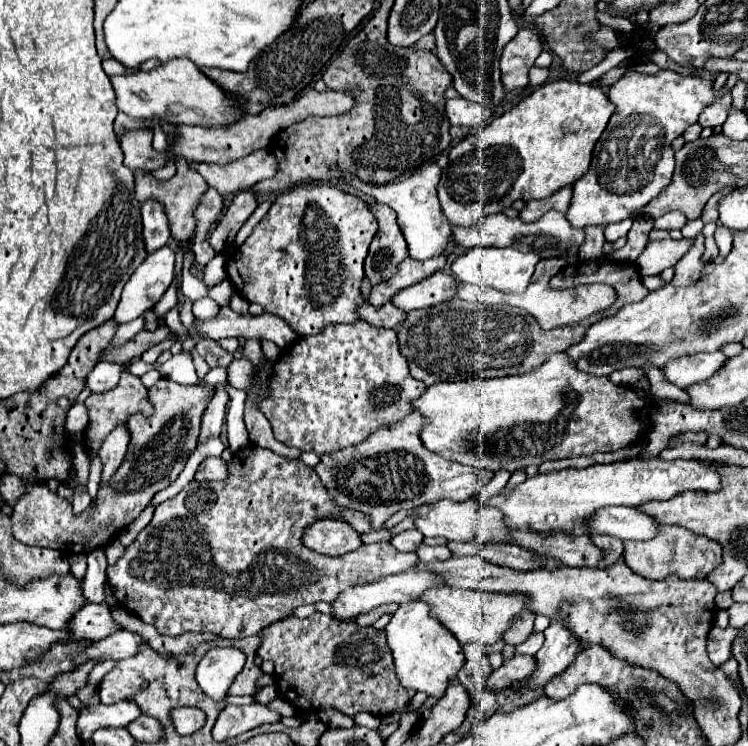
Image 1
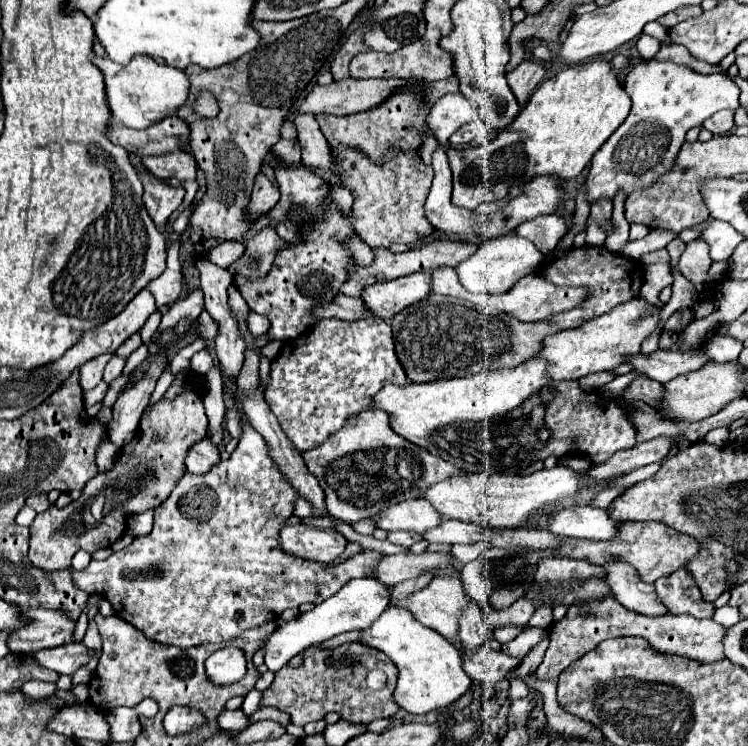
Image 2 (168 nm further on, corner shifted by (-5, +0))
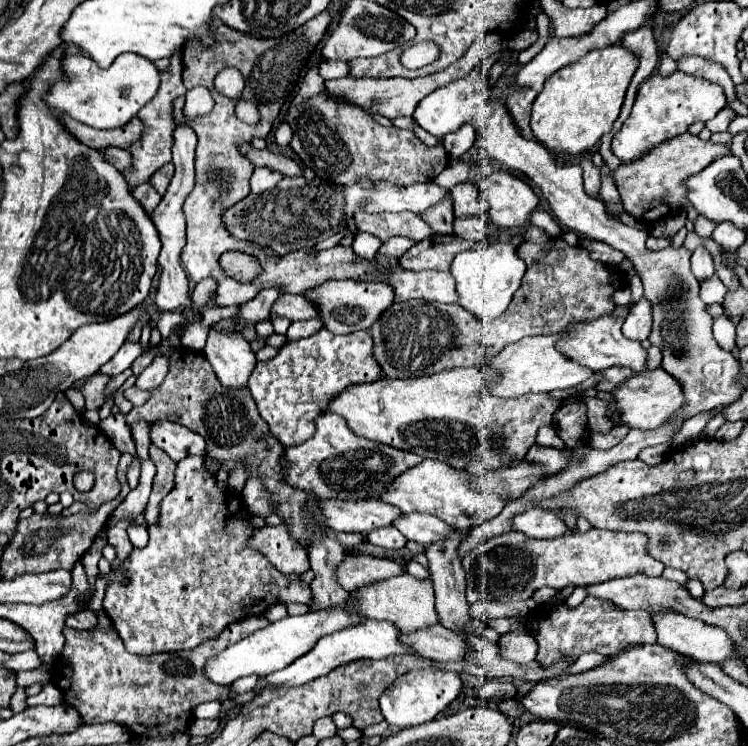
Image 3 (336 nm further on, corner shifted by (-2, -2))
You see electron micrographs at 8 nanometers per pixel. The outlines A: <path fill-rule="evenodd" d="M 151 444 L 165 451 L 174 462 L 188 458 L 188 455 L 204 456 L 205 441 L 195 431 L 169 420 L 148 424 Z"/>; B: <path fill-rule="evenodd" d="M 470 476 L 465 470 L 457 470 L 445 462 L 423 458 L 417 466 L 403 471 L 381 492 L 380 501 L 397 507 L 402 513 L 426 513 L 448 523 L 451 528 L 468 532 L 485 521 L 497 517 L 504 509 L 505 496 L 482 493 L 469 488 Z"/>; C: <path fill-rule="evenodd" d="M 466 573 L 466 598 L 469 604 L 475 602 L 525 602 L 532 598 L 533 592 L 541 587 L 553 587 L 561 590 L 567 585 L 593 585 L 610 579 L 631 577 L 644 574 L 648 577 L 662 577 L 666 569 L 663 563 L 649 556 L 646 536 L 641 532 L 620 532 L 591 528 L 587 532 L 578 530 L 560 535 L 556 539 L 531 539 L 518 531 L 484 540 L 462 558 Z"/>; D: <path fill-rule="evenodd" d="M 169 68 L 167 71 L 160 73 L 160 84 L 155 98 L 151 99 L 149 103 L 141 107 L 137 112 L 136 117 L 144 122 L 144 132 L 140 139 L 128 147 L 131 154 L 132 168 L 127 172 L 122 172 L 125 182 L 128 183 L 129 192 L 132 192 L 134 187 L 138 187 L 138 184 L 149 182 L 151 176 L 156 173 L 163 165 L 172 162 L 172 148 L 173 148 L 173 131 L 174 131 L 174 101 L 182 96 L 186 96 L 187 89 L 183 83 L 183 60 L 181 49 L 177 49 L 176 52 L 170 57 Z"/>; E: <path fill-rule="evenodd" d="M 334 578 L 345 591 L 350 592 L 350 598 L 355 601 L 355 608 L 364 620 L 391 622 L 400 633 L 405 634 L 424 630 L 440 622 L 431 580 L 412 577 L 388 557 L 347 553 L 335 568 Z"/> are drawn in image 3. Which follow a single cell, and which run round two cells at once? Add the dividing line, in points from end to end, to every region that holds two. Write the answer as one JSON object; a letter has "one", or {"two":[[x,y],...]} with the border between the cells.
{"A":"one","B":"one","C":"one","D":"one","E":{"two":[[403,572],[376,581],[349,591]]}}

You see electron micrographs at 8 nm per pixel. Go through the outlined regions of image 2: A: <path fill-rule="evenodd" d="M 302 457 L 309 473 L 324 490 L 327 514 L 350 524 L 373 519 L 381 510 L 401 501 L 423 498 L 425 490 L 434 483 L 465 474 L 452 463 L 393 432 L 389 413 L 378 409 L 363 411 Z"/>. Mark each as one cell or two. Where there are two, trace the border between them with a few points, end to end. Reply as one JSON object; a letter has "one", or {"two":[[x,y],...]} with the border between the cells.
{"A":"one"}

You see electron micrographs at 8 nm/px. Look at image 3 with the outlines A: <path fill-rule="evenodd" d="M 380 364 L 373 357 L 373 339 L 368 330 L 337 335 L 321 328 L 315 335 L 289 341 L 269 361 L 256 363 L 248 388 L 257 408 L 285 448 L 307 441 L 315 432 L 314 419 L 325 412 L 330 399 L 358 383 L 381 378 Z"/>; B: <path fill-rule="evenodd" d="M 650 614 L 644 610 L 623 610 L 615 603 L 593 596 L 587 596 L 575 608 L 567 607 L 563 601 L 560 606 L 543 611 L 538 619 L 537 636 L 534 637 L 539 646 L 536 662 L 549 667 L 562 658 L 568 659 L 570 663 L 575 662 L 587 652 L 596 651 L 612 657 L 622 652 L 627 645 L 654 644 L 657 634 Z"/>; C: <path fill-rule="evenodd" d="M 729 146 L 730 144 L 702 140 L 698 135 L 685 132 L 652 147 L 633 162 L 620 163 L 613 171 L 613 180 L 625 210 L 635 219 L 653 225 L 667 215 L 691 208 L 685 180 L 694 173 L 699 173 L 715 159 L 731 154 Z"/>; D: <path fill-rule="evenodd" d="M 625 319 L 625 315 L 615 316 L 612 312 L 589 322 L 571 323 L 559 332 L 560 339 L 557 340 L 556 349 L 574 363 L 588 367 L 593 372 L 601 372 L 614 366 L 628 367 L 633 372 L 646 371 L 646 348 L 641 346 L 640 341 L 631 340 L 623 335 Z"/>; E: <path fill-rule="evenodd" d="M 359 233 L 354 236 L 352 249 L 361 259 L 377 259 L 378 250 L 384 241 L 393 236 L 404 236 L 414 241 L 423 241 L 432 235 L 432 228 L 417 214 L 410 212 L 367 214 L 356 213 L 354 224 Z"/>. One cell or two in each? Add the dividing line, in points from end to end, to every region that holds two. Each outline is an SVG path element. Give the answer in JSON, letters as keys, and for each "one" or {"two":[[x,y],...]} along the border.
{"A":"one","B":"one","C":"one","D":"one","E":{"two":[[359,231],[373,234],[382,242]]}}

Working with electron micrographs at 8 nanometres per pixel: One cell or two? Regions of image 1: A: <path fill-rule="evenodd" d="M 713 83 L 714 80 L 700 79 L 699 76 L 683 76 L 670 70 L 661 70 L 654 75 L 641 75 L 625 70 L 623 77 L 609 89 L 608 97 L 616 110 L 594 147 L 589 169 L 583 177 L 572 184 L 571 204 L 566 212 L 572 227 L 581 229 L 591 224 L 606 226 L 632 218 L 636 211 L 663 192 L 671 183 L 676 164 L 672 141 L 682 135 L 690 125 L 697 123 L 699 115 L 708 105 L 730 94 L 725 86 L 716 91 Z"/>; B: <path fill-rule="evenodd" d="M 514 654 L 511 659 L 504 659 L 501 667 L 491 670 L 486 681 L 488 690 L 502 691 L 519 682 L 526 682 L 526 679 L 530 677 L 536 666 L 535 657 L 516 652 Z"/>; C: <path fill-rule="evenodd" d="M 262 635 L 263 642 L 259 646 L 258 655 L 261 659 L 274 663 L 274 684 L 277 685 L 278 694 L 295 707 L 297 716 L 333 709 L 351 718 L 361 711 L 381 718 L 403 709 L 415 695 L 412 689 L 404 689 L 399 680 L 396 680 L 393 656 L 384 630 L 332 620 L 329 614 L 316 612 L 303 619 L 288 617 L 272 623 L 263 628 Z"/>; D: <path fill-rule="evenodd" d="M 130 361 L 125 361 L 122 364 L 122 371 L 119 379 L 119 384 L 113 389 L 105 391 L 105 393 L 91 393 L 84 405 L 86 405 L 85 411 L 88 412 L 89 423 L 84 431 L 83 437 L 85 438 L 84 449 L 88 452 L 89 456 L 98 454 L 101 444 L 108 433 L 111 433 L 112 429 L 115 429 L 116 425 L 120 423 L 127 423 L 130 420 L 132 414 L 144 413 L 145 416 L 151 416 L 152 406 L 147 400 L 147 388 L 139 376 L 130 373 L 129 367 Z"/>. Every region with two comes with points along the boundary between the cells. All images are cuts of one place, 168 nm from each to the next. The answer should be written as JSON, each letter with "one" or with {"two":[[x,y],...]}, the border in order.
{"A":"one","B":"one","C":"one","D":"one"}

